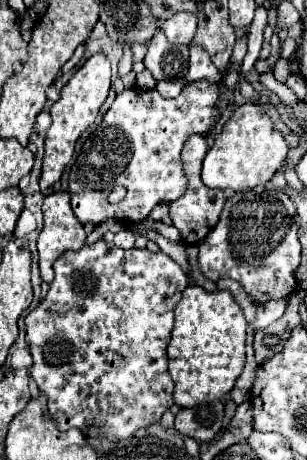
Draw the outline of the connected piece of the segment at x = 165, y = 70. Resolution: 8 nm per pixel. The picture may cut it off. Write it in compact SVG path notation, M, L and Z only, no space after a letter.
M158 31L152 37L152 43L148 43L148 53L144 57L144 65L156 81L184 79L188 65L190 65L188 49L190 49L188 45L172 47L172 43L168 43L168 39L164 39L162 31Z

